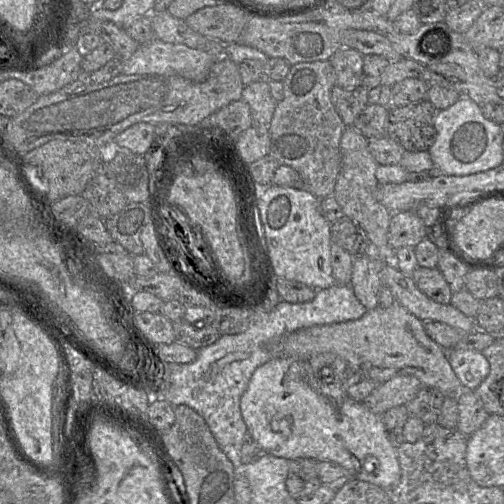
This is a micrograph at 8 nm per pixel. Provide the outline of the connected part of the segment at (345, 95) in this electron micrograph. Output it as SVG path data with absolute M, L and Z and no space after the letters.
M338 85L333 87L332 103L346 126L353 126L357 117L369 104L368 90L362 86L354 90L345 90Z

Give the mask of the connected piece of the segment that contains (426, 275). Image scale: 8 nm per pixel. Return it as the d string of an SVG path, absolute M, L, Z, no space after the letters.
M418 265L412 273L412 279L430 299L441 304L450 304L453 291L437 267L426 268Z

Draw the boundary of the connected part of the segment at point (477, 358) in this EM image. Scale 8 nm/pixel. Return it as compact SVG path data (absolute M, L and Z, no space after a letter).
M456 348L445 350L451 368L464 390L474 391L488 376L490 364L482 352Z

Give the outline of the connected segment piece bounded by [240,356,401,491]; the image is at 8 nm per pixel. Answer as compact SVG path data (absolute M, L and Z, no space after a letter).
M280 356L259 366L241 397L240 410L249 438L268 454L287 460L311 458L334 462L347 469L353 478L372 483L387 491L400 480L401 468L397 449L388 438L382 415L372 412L363 402L350 398L343 383L323 383L314 374L308 359Z

